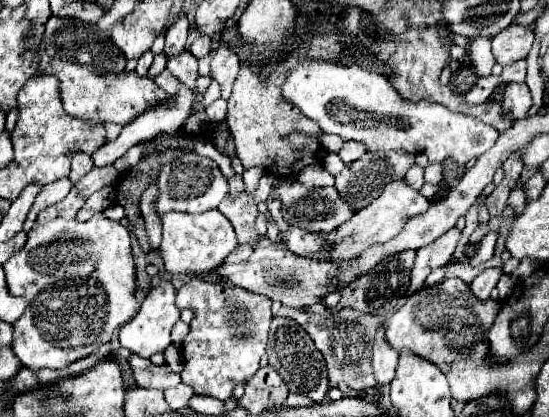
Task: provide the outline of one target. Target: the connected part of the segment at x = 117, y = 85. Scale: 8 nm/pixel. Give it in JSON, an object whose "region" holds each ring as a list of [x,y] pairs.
{"region":[[[51,16],[43,34],[43,44],[47,44],[47,48],[37,50],[39,70],[43,74],[59,78],[63,108],[73,116],[81,116],[101,124],[127,124],[149,106],[167,98],[167,94],[147,76],[125,72],[121,68],[121,64],[127,64],[125,54],[103,30],[97,28],[97,24]]]}

